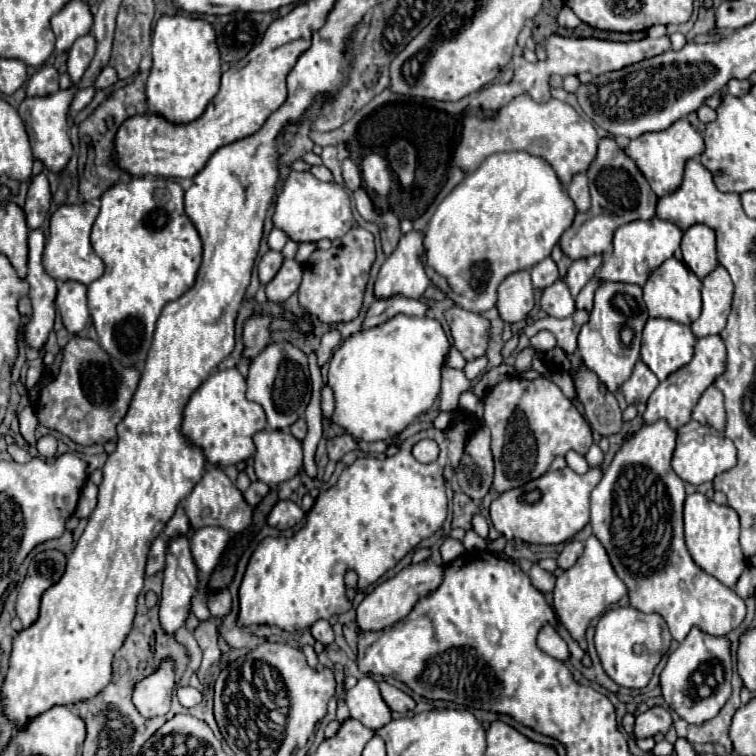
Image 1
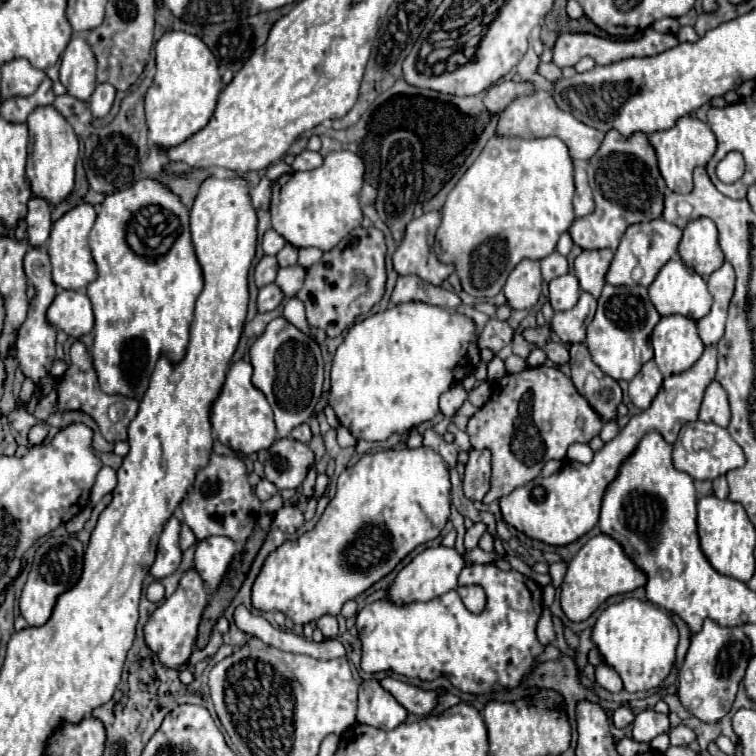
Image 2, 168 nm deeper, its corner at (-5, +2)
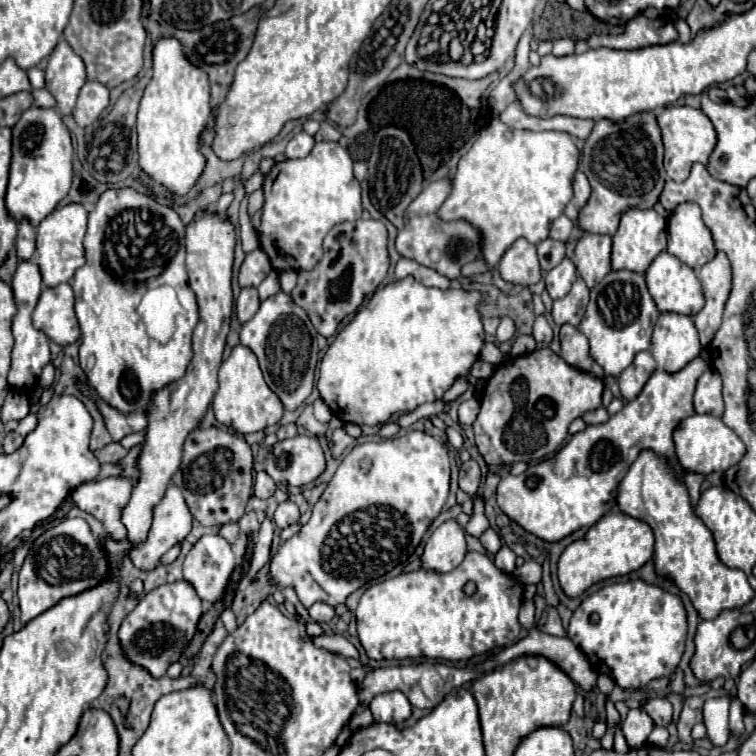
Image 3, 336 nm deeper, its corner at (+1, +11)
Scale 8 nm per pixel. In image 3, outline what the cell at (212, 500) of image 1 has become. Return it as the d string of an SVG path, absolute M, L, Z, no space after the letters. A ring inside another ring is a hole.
M222 426L196 428L188 434L182 448L182 464L172 476L172 482L182 490L192 516L204 524L238 522L252 494L252 450L242 434Z

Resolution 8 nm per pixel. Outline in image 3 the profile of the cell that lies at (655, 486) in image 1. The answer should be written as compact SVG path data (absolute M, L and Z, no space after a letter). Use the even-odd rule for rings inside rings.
M644 450L638 456L638 460L630 466L628 474L624 476L624 480L620 484L620 490L618 490L618 510L628 514L628 516L632 516L632 518L644 520L646 524L652 526L654 536L656 536L656 546L654 546L656 570L666 574L666 576L670 576L676 582L676 586L690 596L690 600L694 602L694 608L698 610L698 614L704 620L716 618L722 610L728 610L728 608L742 608L744 604L748 604L754 598L754 590L748 584L748 576L742 570L728 568L728 566L724 566L720 562L720 558L716 554L716 544L714 544L712 532L694 514L684 482L676 478L674 470L668 466L668 462L664 458L656 456L650 450Z

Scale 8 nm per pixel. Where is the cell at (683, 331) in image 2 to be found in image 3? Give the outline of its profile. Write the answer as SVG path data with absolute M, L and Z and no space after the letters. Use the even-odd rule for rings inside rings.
M664 312L658 316L652 334L650 352L664 372L678 372L700 354L702 346L690 316Z

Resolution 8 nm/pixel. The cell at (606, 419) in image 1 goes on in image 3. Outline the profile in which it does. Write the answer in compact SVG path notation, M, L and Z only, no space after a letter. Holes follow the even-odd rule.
M564 324L562 328L560 328L560 344L562 344L562 352L560 352L560 356L568 362L568 364L572 364L572 366L576 366L576 368L580 368L580 370L588 370L588 372L592 372L594 376L598 376L598 378L602 378L602 368L596 364L596 360L592 360L590 358L590 352L588 352L588 338L582 334L582 332L578 332L574 326L570 326L570 324Z

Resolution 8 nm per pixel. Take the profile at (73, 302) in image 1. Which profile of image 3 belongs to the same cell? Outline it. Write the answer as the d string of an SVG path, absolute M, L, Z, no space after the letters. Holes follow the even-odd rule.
M58 284L56 288L44 288L34 308L32 324L58 346L74 344L80 338L80 328L74 314L72 286Z

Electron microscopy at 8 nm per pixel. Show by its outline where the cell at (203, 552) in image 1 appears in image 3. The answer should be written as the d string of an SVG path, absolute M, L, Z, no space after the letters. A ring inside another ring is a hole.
M202 536L184 560L184 580L192 584L196 594L214 604L224 596L224 590L236 568L234 552L230 544L218 536Z

